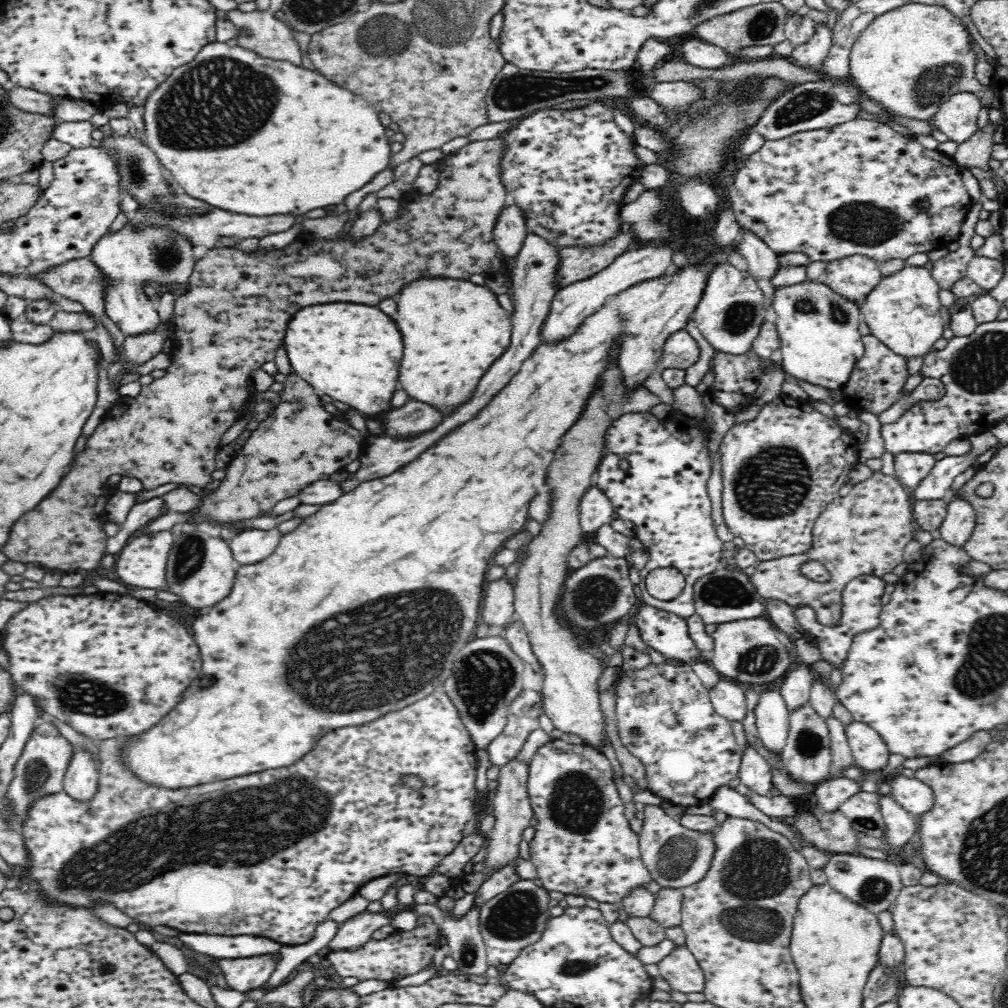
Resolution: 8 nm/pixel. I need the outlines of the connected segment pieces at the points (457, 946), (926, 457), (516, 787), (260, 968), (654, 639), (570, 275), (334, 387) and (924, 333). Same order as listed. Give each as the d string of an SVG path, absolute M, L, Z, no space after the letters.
M412 904L417 915L430 915L440 931L448 937L450 956L458 963L458 973L469 976L486 976L490 966L480 929L480 911L471 910L460 918L452 920L449 914L438 909L435 904Z
M899 453L894 455L894 476L908 489L918 486L931 473L936 458L927 453Z
M512 759L504 766L501 766L496 787L496 794L492 798L492 813L496 816L492 832L487 836L489 839L488 853L484 859L484 871L500 871L504 866L510 865L510 862L518 856L520 850L520 840L523 839L522 832L527 826L530 826L530 820L534 814L532 803L528 798L526 791L526 782L528 780L529 766L521 764L517 759Z
M279 951L248 958L220 959L218 966L222 968L230 989L247 992L257 987L266 987L280 960Z
M644 604L636 624L642 640L662 654L666 663L693 665L702 660L701 650L689 635L687 619Z
M623 223L621 233L605 245L558 248L558 272L556 272L554 287L560 290L573 282L594 276L610 266L615 258L631 248L634 249L637 244L632 233L628 231L628 223Z
M334 302L302 308L288 322L283 344L294 372L310 382L318 396L328 394L338 402L344 400L364 414L390 408L390 398L398 386L402 336L394 320L376 306Z
M906 265L894 275L884 277L866 300L859 305L862 320L868 324L871 334L890 347L894 354L909 358L924 358L935 350L934 343L942 338L944 318L940 316L936 279L924 267Z

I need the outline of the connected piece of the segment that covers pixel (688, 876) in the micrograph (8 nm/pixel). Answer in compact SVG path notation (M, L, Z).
M644 804L642 811L645 818L639 832L639 849L652 881L664 889L684 889L705 878L716 850L712 835L686 828L678 820L669 817L661 806Z

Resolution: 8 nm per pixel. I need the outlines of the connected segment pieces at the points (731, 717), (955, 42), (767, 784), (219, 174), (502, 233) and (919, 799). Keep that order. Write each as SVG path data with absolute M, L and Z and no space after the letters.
M722 678L710 690L710 698L715 711L730 722L742 722L748 714L744 690L736 682Z
M905 4L874 18L853 43L849 57L850 79L861 88L869 99L884 106L894 116L908 116L930 122L939 106L953 94L974 93L982 103L988 103L995 91L985 90L976 78L978 51L972 47L969 20L955 16L945 6Z
M748 744L738 772L741 783L754 793L770 796L775 788L766 759Z
M212 42L204 46L192 62L187 62L172 71L167 79L156 90L153 90L144 103L143 134L144 141L155 152L161 164L167 170L172 182L180 190L186 190L192 198L204 200L216 208L230 210L246 216L272 216L272 214L304 214L312 208L332 209L336 204L344 202L348 194L364 188L378 172L391 163L391 152L388 138L384 133L385 127L364 100L356 100L351 90L331 82L314 69L296 66L288 60L264 58L258 53L237 46L236 43Z
M520 207L503 208L493 230L498 250L507 258L514 258L522 248L526 231L526 217Z
M898 776L887 780L890 785L890 796L906 812L920 817L928 812L934 804L934 793L930 786L914 778Z

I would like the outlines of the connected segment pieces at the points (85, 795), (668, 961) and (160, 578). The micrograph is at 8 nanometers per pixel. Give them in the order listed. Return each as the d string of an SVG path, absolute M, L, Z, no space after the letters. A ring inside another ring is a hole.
M76 750L63 780L63 791L78 802L88 802L99 785L99 773L92 756L84 750Z
M686 944L676 945L671 954L658 962L658 966L659 974L669 982L671 990L687 993L705 989L705 974Z
M170 531L134 537L114 563L121 583L132 588L162 588L175 536Z

